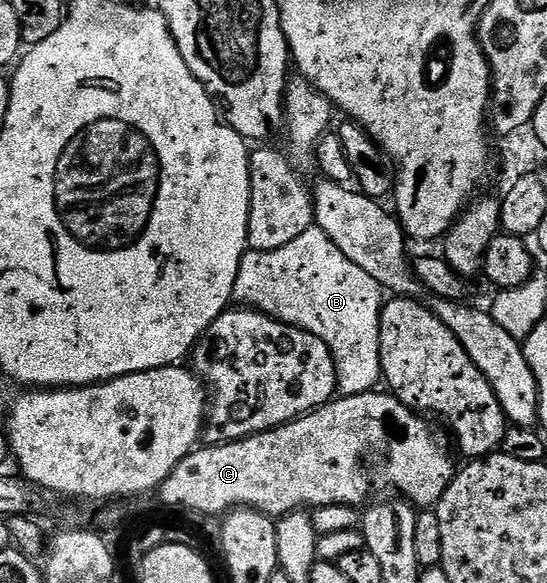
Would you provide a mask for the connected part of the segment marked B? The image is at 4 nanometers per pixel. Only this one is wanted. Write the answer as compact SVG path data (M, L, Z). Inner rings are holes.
M318 228L307 230L298 236L298 240L290 240L286 248L274 248L274 252L248 250L240 261L232 296L241 307L261 310L263 314L269 314L287 326L297 326L300 330L318 336L336 362L336 384L341 395L371 394L379 387L376 385L381 385L380 312L384 309L385 295L374 276L362 272L354 260L346 260L338 244L334 244L326 232Z

